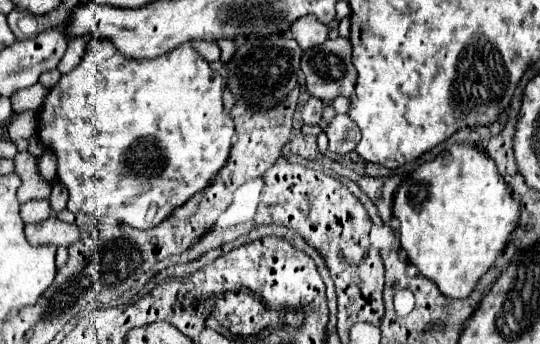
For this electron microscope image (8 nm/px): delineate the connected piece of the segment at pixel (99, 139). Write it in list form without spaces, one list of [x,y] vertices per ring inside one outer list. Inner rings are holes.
[[[90,40],[80,64],[70,74],[64,74],[58,80],[58,84],[48,90],[44,102],[38,110],[38,120],[40,120],[38,138],[40,138],[42,146],[46,150],[54,152],[54,156],[58,158],[58,178],[68,188],[68,210],[72,214],[88,214],[88,216],[96,218],[98,222],[108,218],[114,222],[130,224],[140,230],[150,230],[156,224],[160,224],[162,220],[166,220],[174,208],[182,206],[188,198],[192,198],[194,194],[204,190],[226,162],[226,156],[228,156],[230,144],[232,144],[232,136],[234,136],[234,122],[232,122],[232,116],[224,114],[222,90],[224,90],[222,76],[218,72],[214,72],[208,66],[208,62],[202,60],[190,48],[190,44],[182,44],[180,48],[174,48],[172,52],[158,56],[156,60],[124,60],[124,56],[120,56],[120,52],[116,52],[116,48],[112,48],[112,44],[104,44],[104,40]],[[128,170],[132,170],[134,176],[126,178]]]

